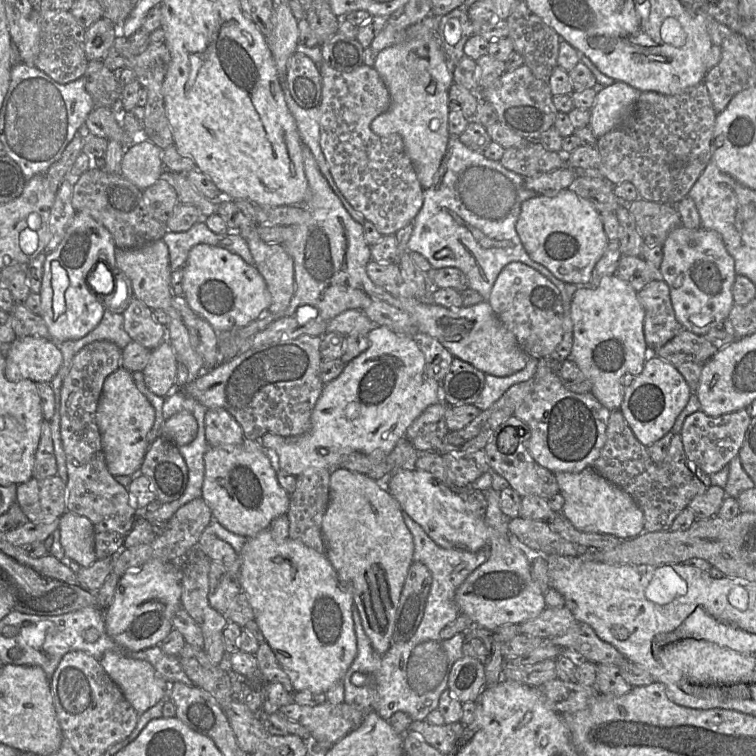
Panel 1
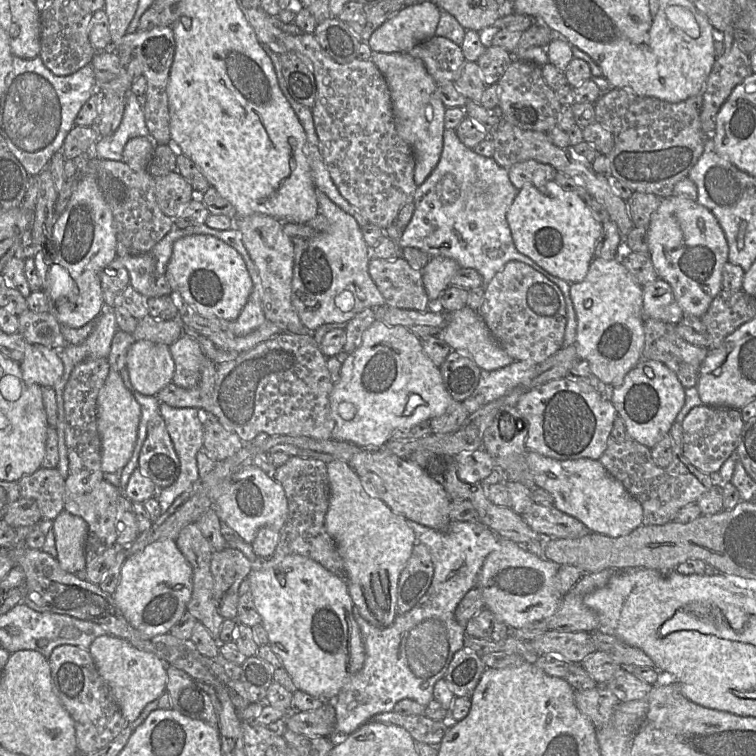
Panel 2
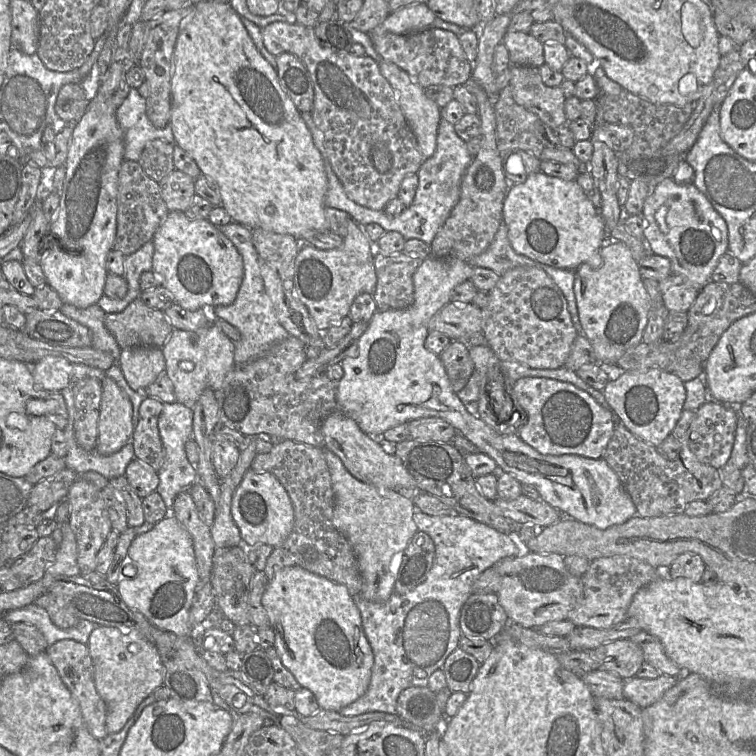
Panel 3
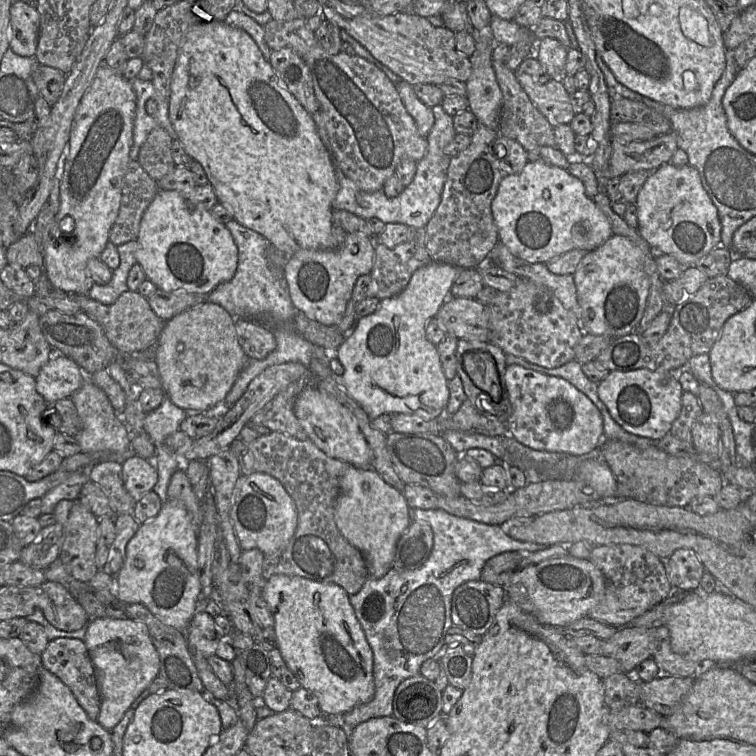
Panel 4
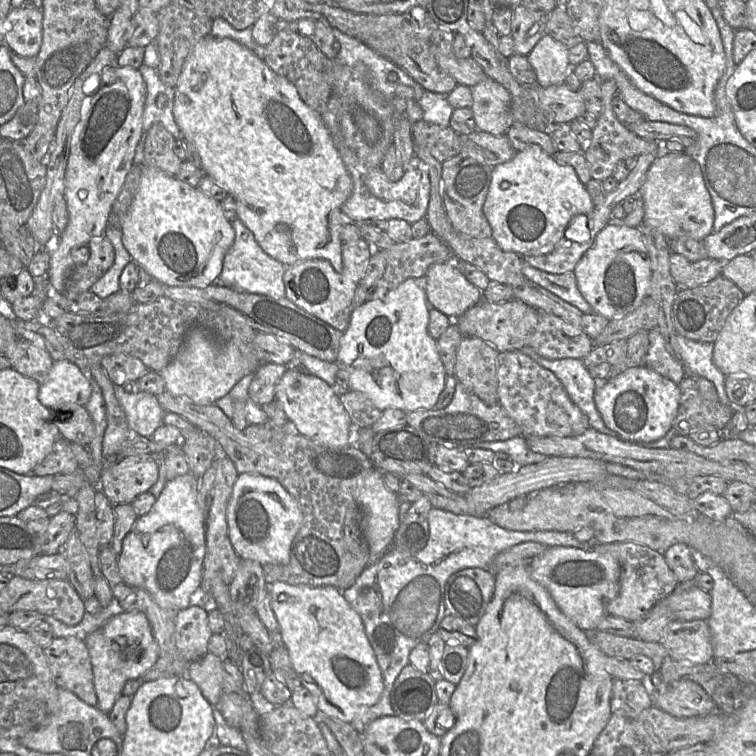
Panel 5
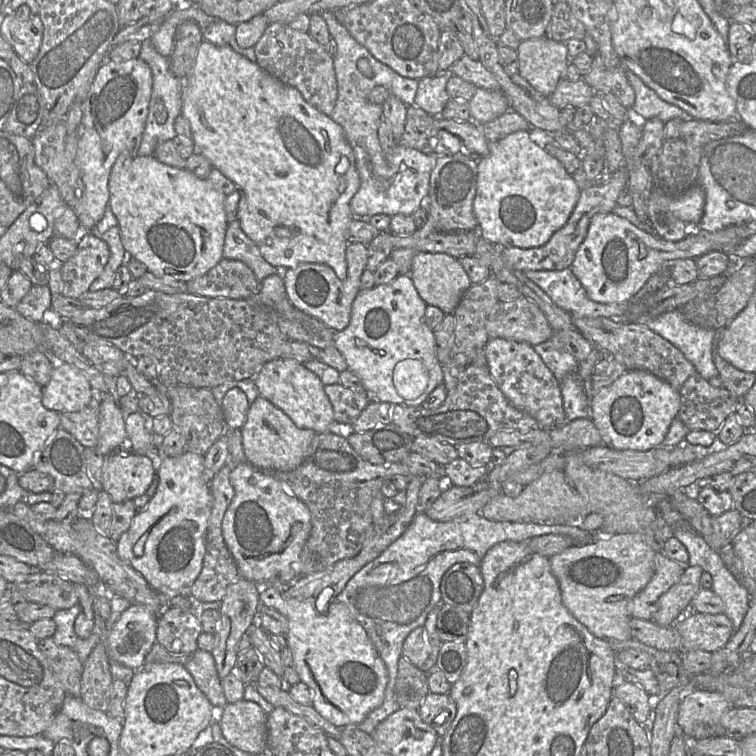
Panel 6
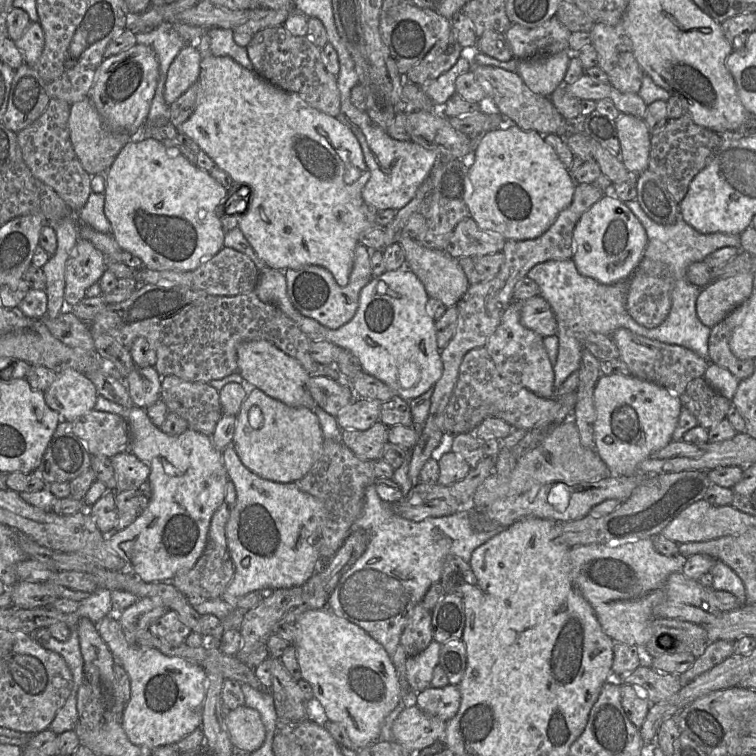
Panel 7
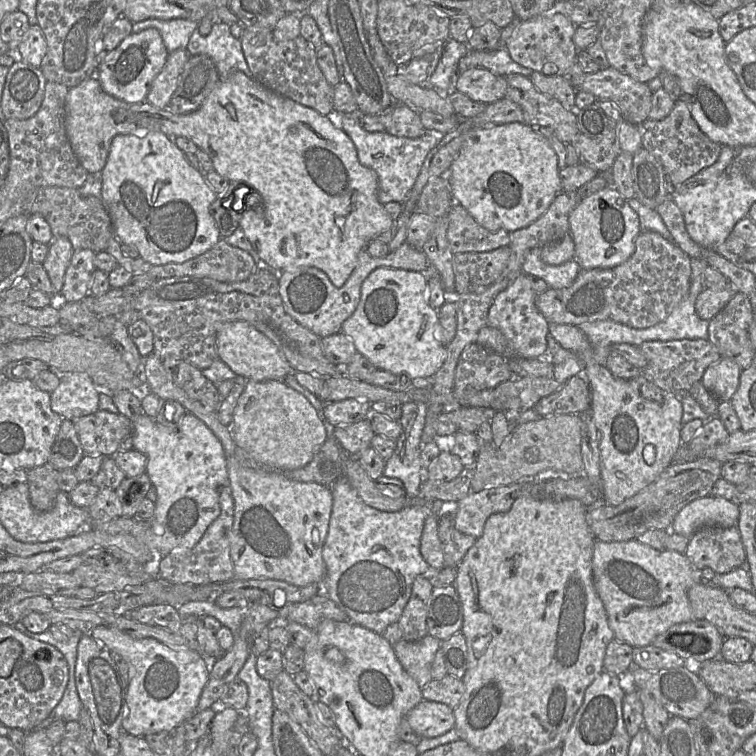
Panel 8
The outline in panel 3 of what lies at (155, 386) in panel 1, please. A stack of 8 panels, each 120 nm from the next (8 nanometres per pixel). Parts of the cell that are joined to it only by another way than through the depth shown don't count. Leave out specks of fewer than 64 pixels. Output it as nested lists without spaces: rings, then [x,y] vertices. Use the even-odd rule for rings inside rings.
[[[156,346],[123,348],[118,365],[127,383],[136,392],[143,392],[166,368],[162,349]]]

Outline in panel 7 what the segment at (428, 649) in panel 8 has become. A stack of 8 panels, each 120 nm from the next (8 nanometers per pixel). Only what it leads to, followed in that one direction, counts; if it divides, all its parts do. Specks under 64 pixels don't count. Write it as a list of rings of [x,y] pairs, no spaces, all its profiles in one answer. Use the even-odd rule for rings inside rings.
[[[433,640],[420,654],[407,658],[406,680],[412,691],[420,693],[430,687],[441,647],[442,644]]]

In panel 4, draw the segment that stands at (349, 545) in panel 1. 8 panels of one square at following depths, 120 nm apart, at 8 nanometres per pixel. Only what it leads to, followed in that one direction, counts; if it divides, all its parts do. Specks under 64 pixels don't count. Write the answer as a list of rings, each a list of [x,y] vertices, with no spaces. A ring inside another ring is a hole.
[[[347,468],[340,480],[335,522],[343,537],[363,555],[368,577],[382,578],[393,567],[399,538],[411,524],[403,494],[387,484],[373,469]]]

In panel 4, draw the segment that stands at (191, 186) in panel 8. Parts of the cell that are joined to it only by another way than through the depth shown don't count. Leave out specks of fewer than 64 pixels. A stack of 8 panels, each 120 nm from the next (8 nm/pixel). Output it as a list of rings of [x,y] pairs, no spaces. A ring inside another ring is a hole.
[[[160,189],[157,192],[142,216],[137,242],[137,263],[143,268],[147,279],[165,291],[183,290],[208,295],[219,284],[230,281],[237,270],[238,247],[226,225],[202,205],[193,206],[176,190]]]

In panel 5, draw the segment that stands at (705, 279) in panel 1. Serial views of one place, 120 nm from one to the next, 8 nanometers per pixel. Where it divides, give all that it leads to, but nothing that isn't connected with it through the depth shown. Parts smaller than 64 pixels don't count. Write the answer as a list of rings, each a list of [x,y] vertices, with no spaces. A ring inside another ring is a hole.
[[[663,143],[662,152],[650,166],[639,192],[644,202],[645,223],[659,230],[666,239],[687,236],[702,240],[713,232],[715,213],[710,193],[706,188],[700,165],[685,152],[668,153],[664,150]]]

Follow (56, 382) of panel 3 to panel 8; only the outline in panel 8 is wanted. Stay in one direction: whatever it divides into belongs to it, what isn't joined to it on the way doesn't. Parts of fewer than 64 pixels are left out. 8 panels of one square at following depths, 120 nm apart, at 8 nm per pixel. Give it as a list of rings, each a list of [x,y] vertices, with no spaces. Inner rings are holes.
[[[85,373],[61,375],[58,387],[51,393],[51,408],[63,419],[76,420],[99,410],[100,389]]]

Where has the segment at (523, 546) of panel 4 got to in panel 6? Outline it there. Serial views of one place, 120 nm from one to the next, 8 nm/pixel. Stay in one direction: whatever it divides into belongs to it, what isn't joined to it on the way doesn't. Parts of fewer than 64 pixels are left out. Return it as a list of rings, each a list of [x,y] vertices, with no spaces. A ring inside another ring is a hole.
[[[425,513],[416,514],[405,532],[390,544],[376,559],[366,564],[347,582],[336,600],[345,604],[352,616],[365,629],[380,658],[384,662],[388,683],[383,703],[374,709],[357,727],[372,734],[376,727],[400,708],[395,698],[395,685],[398,674],[398,661],[402,656],[403,643],[409,633],[417,627],[424,626],[428,614],[442,602],[440,583],[445,572],[456,563],[480,565],[487,551],[504,541],[527,542],[545,534],[567,536],[575,545],[593,541],[596,534],[583,530],[579,525],[538,524],[532,522],[497,522],[486,519],[481,513],[464,513],[449,521],[434,521]]]

